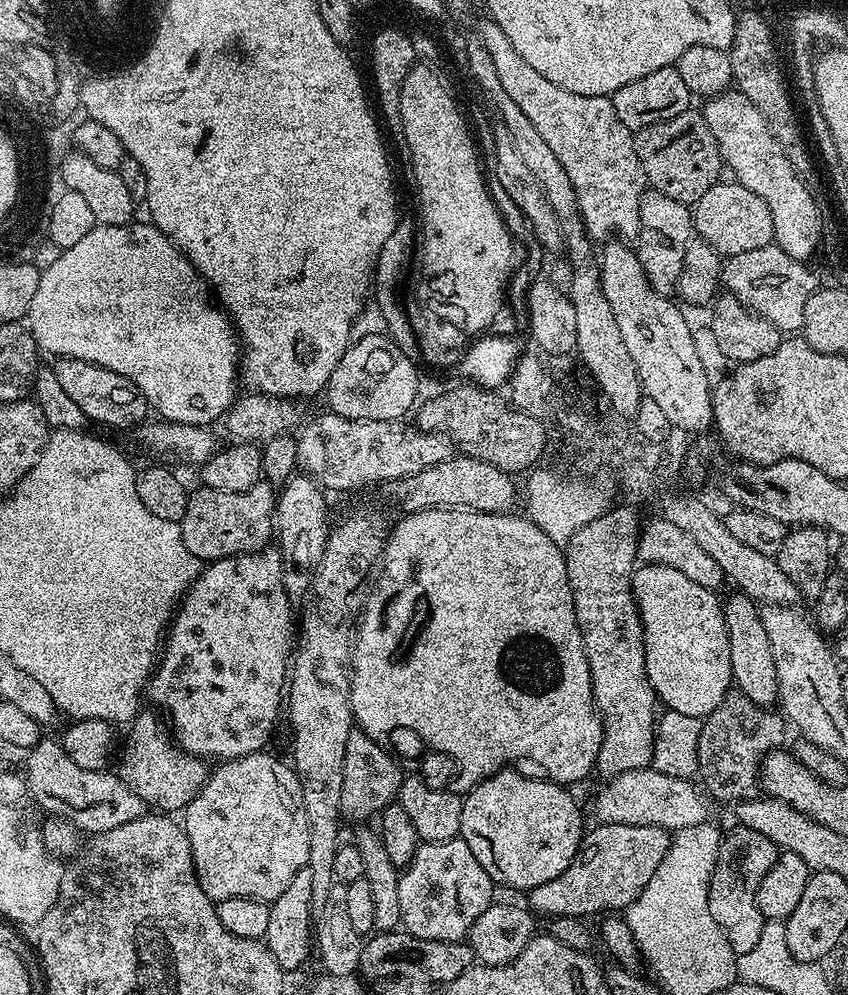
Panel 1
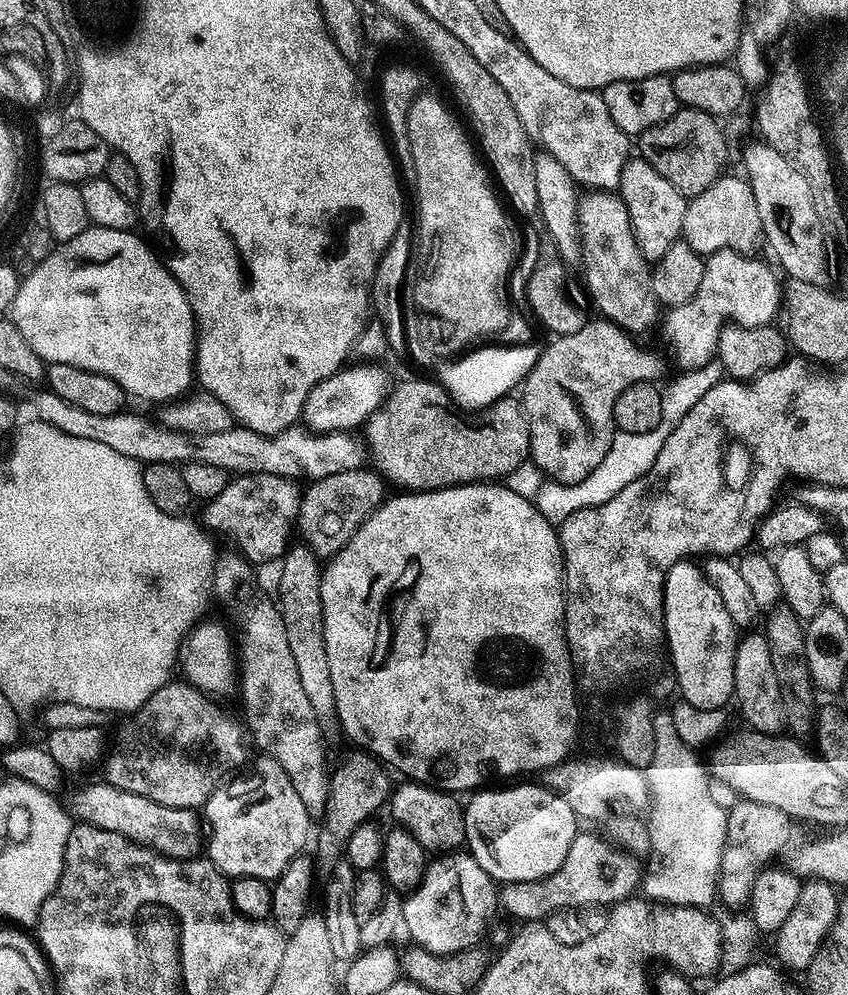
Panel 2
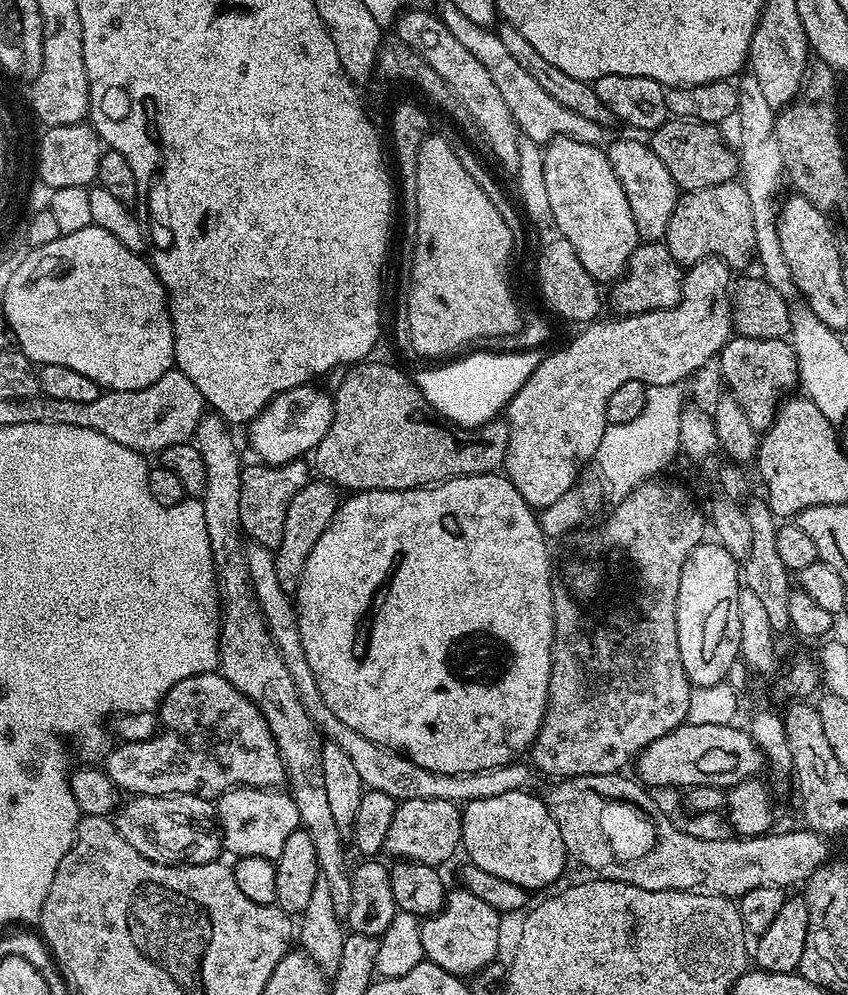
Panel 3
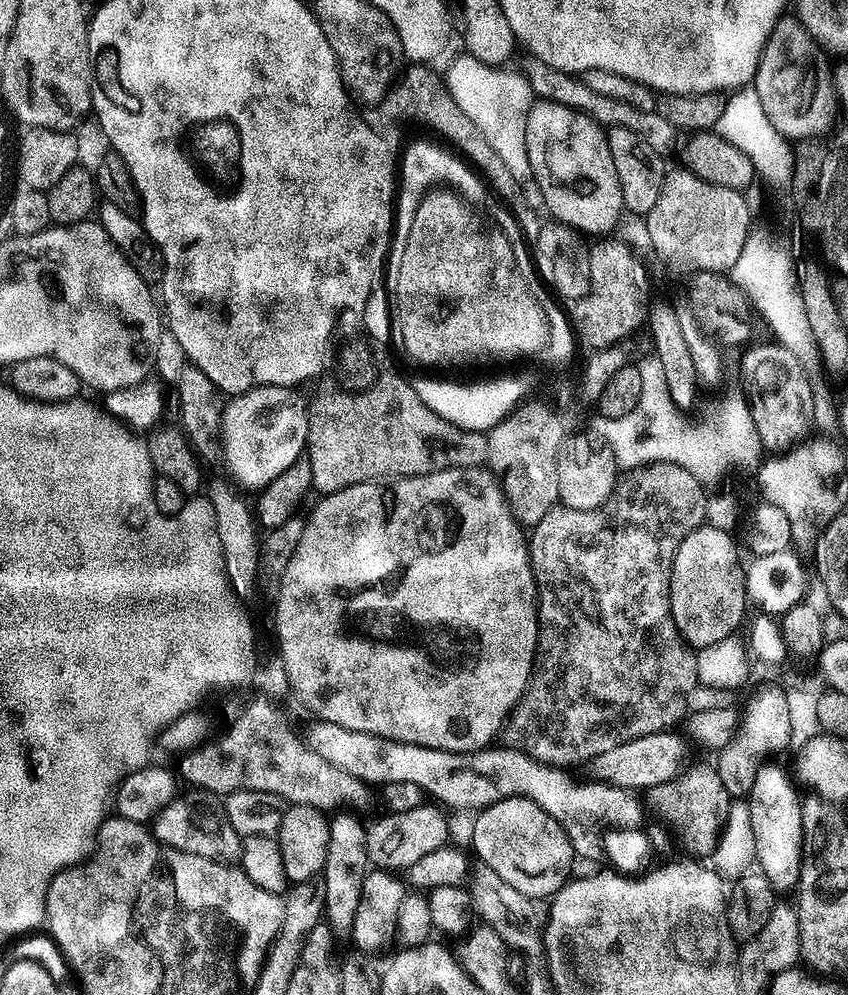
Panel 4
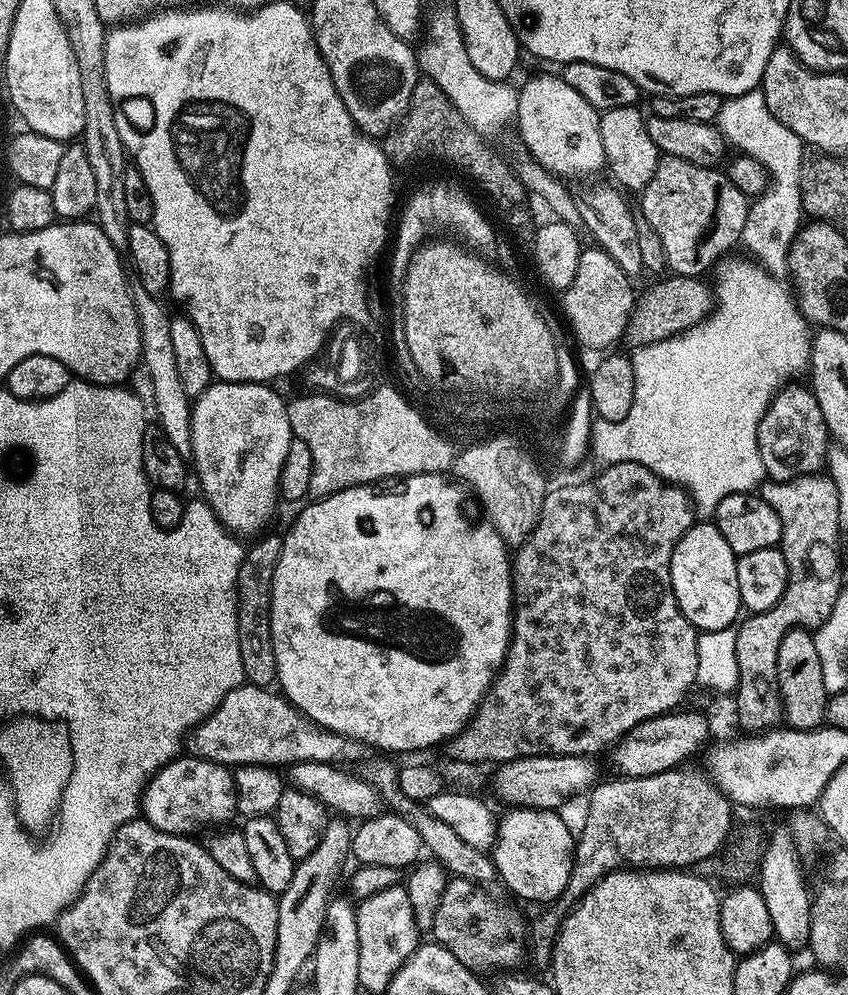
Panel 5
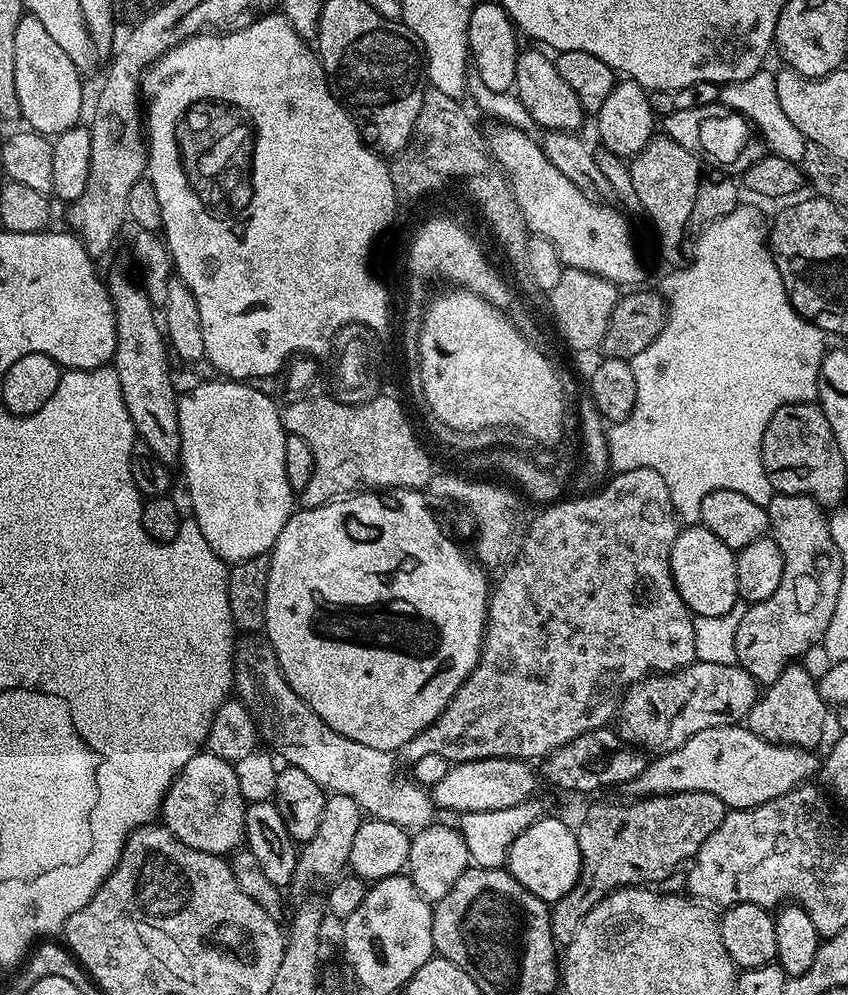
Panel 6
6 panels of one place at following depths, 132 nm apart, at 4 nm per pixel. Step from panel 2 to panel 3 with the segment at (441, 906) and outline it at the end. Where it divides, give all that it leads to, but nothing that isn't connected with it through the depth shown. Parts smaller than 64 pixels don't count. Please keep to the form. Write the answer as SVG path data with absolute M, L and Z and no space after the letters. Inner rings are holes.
M456 886L453 892L451 889L447 893L443 910L436 913L435 916L427 917L421 923L422 950L427 963L442 966L442 970L446 970L454 976L471 977L473 972L486 967L497 959L496 951L500 948L500 920L502 920L501 913L496 912L494 906L486 906L486 902L482 902L482 898L470 894L467 888Z

